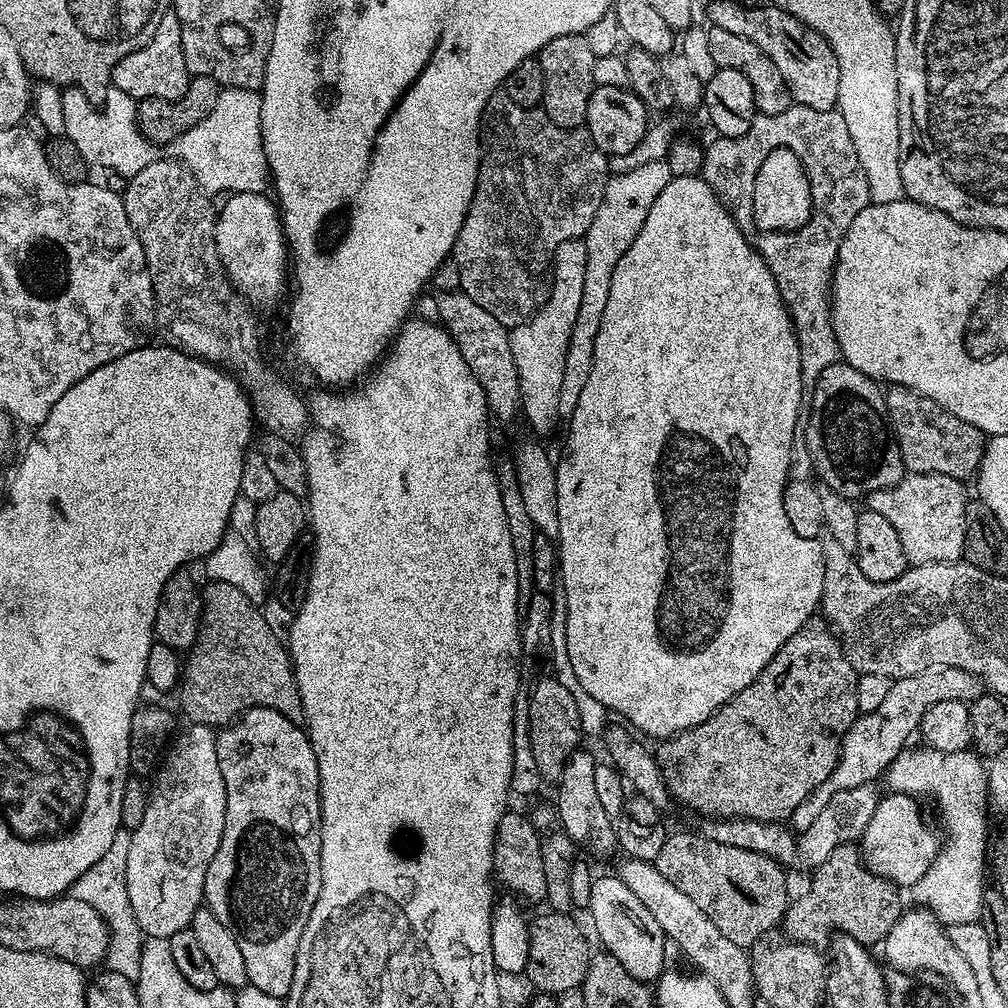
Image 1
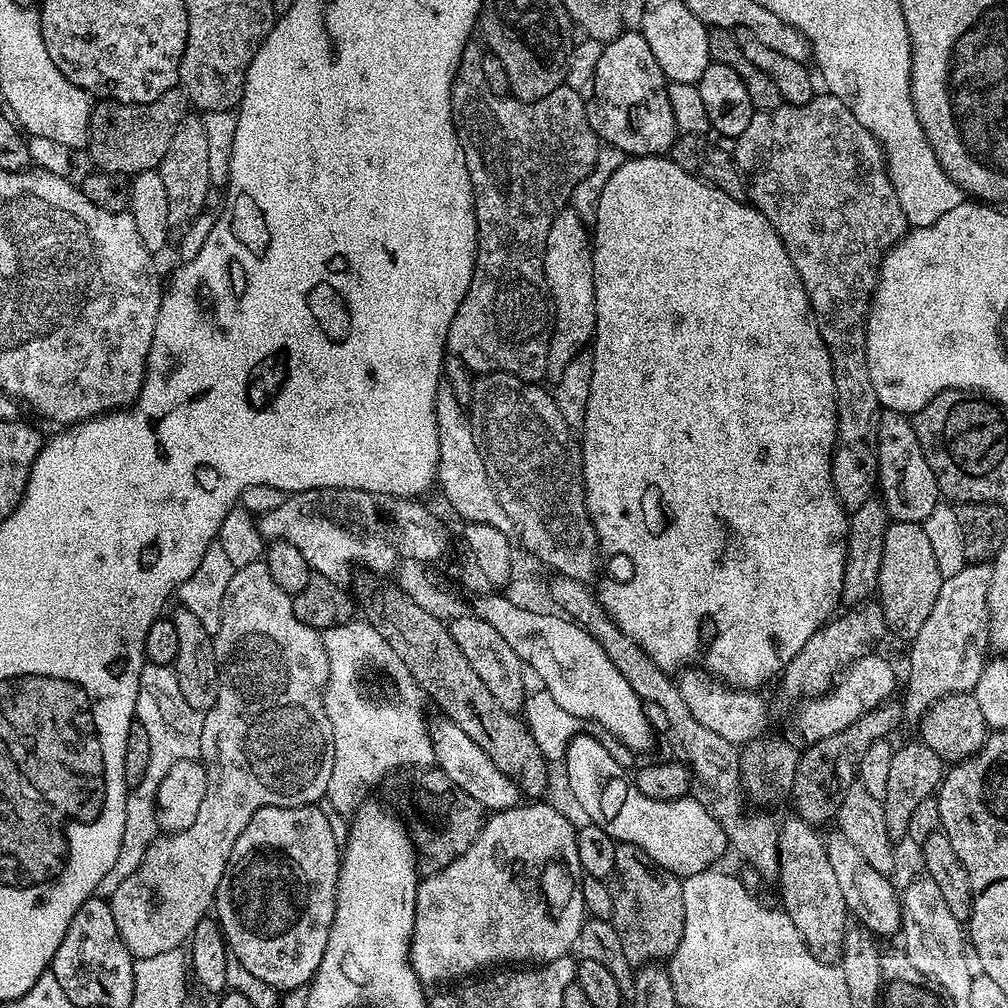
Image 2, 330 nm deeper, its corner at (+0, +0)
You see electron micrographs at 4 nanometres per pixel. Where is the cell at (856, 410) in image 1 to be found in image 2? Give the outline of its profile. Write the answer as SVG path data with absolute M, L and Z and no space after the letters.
M881 411L876 421L874 443L880 463L878 492L883 499L884 509L893 521L923 522L930 510L941 503L942 497L934 470L930 470L930 462L926 462L926 454L922 454L912 420L903 412Z

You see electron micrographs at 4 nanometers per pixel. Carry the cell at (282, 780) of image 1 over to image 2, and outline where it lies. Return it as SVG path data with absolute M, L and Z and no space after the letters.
M305 806L302 808L263 808L250 818L246 830L238 834L238 842L234 842L234 850L230 850L230 858L226 862L226 870L222 874L222 882L216 891L214 901L214 916L220 921L220 928L224 932L224 940L228 943L231 959L236 960L256 980L269 984L272 988L287 990L307 985L315 976L318 966L322 962L322 954L326 954L326 942L330 938L330 926L334 922L336 909L336 887L340 873L341 845L336 845L336 832L328 821L326 813L320 806Z

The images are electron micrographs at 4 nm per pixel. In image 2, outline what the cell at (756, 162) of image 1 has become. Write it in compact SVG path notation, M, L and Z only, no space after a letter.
M817 94L805 104L781 104L772 112L753 111L750 126L735 137L736 152L734 159L736 167L746 177L746 194L753 208L758 209L770 222L770 226L780 236L780 241L786 246L786 254L790 254L790 262L794 262L794 270L798 270L798 278L802 278L802 286L812 303L812 309L818 322L818 330L822 334L822 342L830 354L830 362L834 370L834 390L836 391L836 447L832 454L832 481L836 487L836 496L844 506L844 511L851 513L862 506L862 502L873 499L878 488L878 473L880 463L876 457L876 421L881 411L878 398L874 394L874 382L870 382L870 370L866 362L866 326L868 325L868 306L872 303L872 293L876 291L876 280L880 277L880 261L884 259L890 248L900 241L910 225L906 214L902 214L902 205L898 202L898 194L894 194L894 186L888 177L886 157L880 143L850 114L850 110L842 101L831 94Z

